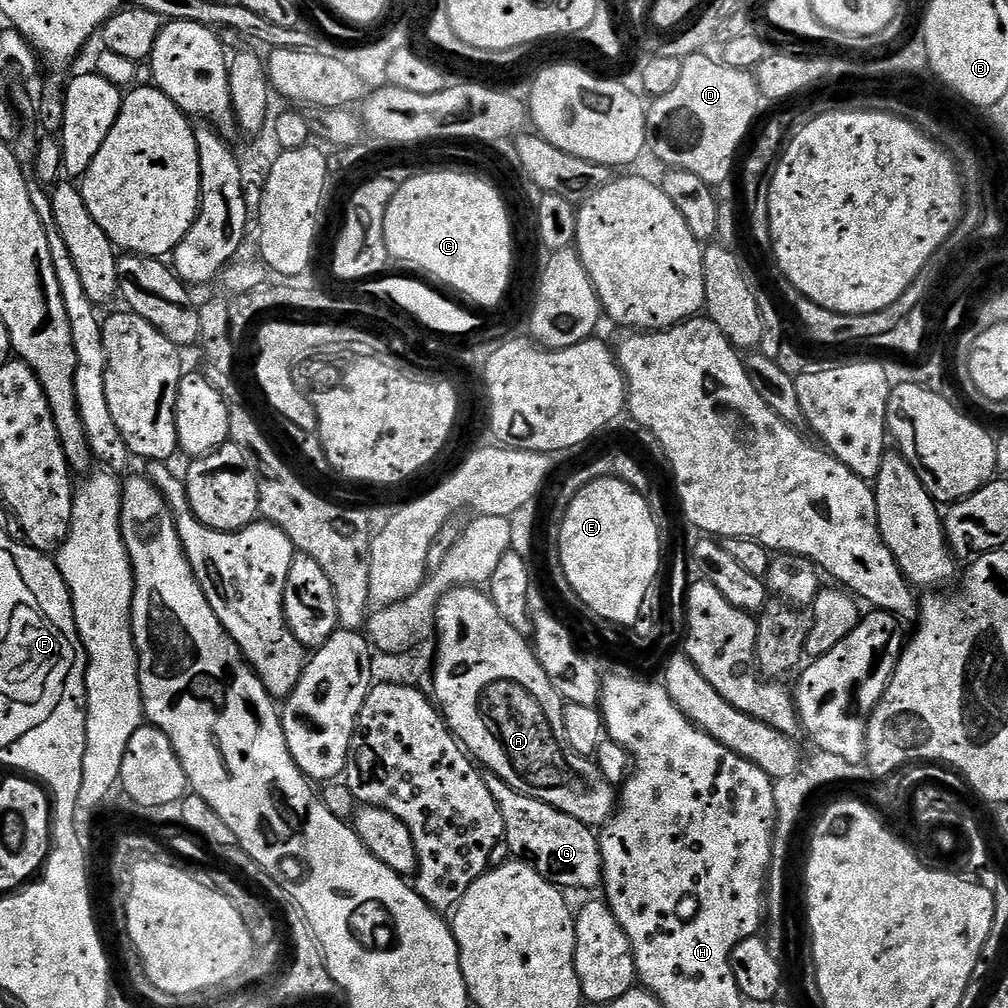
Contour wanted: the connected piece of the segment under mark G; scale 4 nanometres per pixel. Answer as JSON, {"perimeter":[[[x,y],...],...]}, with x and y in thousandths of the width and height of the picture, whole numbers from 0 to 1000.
{"perimeter":[[[482,764],[477,770],[482,784],[489,788],[495,807],[498,808],[500,835],[502,839],[504,837],[509,850],[527,858],[543,874],[558,883],[585,883],[596,878],[598,861],[594,830],[584,818],[558,808],[544,797],[512,786],[489,766]]]}

